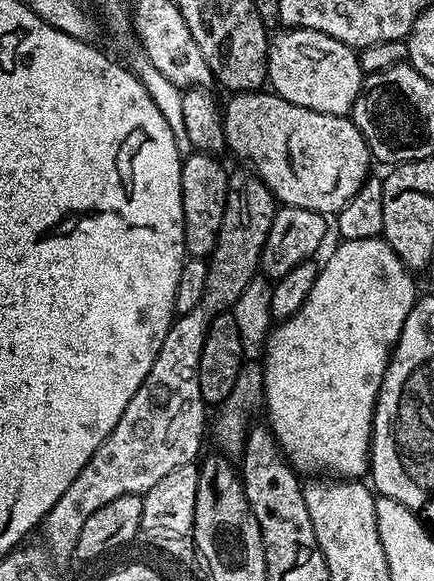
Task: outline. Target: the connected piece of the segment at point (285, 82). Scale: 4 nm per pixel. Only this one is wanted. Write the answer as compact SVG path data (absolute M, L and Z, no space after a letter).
M302 27L281 29L276 34L269 41L268 86L281 99L303 109L348 116L361 92L363 72L358 52L335 37L327 37L327 33Z

